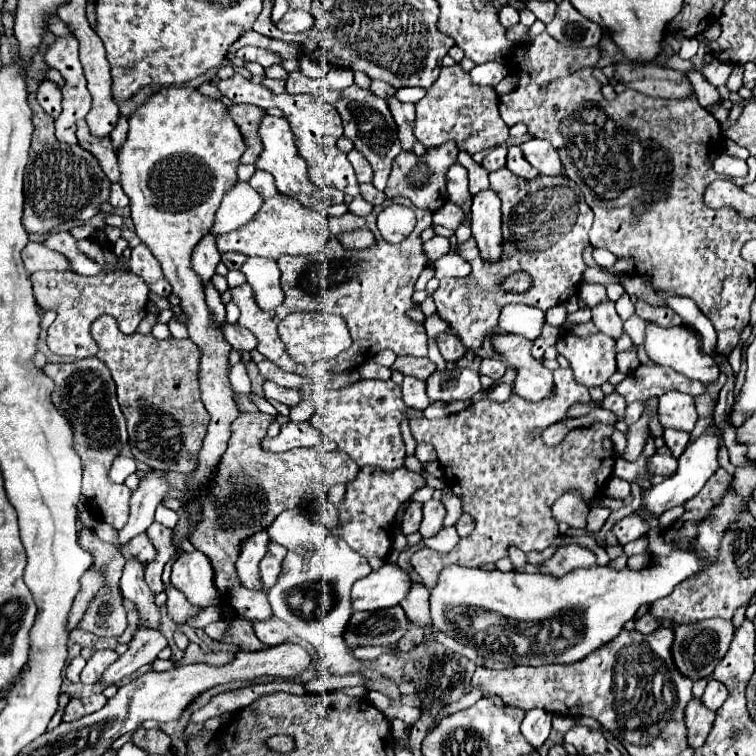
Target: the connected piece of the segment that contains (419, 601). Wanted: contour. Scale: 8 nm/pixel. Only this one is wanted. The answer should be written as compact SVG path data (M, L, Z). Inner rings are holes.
M413 583L407 599L399 603L405 615L415 623L431 623L429 619L429 589L421 583Z

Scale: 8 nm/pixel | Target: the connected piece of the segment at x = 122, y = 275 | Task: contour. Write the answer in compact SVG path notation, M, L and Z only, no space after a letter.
M86 238L79 239L77 245L81 252L103 265L103 273L85 277L73 271L65 271L65 273L63 271L39 271L31 275L31 283L33 283L33 295L35 295L37 307L43 311L53 309L57 313L55 321L49 327L49 337L47 337L49 351L55 355L63 355L63 357L67 355L75 359L85 359L97 353L97 345L89 333L89 327L95 321L95 317L109 313L117 319L119 329L125 335L133 335L137 325L145 317L145 307L149 301L147 299L149 287L147 283L143 283L139 275L125 273L123 267L117 265L117 259L119 259L117 255L108 248L101 250L104 244Z

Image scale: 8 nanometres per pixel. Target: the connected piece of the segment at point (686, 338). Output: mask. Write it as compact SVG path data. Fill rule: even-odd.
M647 325L647 335L645 335L645 351L649 359L657 365L667 365L673 371L685 375L687 379L695 379L701 383L715 383L719 377L719 365L715 363L713 357L705 355L701 349L701 335L695 333L689 327L675 327L675 329L663 329L655 325Z

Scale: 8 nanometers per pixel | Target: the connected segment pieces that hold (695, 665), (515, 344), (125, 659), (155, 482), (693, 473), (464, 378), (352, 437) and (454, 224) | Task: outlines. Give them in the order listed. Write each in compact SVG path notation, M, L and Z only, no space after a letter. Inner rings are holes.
M713 617L713 619L705 619L705 621L697 621L697 623L689 623L689 625L673 625L673 645L671 645L671 655L673 655L673 663L677 667L677 671L683 677L689 677L691 681L697 679L709 679L713 675L713 669L717 667L717 663L725 657L729 643L733 639L733 621L725 621L721 617Z
M493 333L491 345L495 353L505 355L505 365L517 371L513 393L527 401L541 401L543 397L551 395L551 371L541 361L531 357L531 341L519 335Z
M139 629L133 641L129 643L129 649L103 671L103 677L97 681L97 685L109 687L121 683L125 677L135 673L141 665L151 663L163 647L167 647L167 639L159 631Z
M149 471L147 479L141 481L141 487L133 491L131 495L131 515L125 527L119 531L119 545L129 543L135 535L147 531L147 527L153 523L153 513L161 499L165 497L167 483L161 479L163 471Z
M713 421L699 439L693 441L693 445L689 445L685 449L685 453L679 457L679 469L675 475L667 477L663 483L659 485L653 485L649 487L645 493L643 493L643 505L647 509L647 513L651 515L661 515L665 513L667 509L671 507L677 507L677 505L683 505L685 501L689 501L691 497L695 497L703 485L709 481L709 477L719 469L719 461L717 461L717 453L719 453L719 447L721 447L721 435L723 435L723 429Z
M445 369L435 371L427 379L427 395L431 401L467 401L481 389L479 373L471 369Z
M363 379L353 385L329 391L327 401L317 405L309 423L327 439L335 441L339 451L345 451L357 465L375 465L383 471L399 469L405 463L405 443L399 433L403 419L423 417L407 409L401 399L401 387L393 381L375 381Z
M451 201L447 205L443 205L443 209L439 209L439 213L433 213L433 223L435 225L443 225L443 227L453 229L453 231L465 221L467 221L467 213Z

